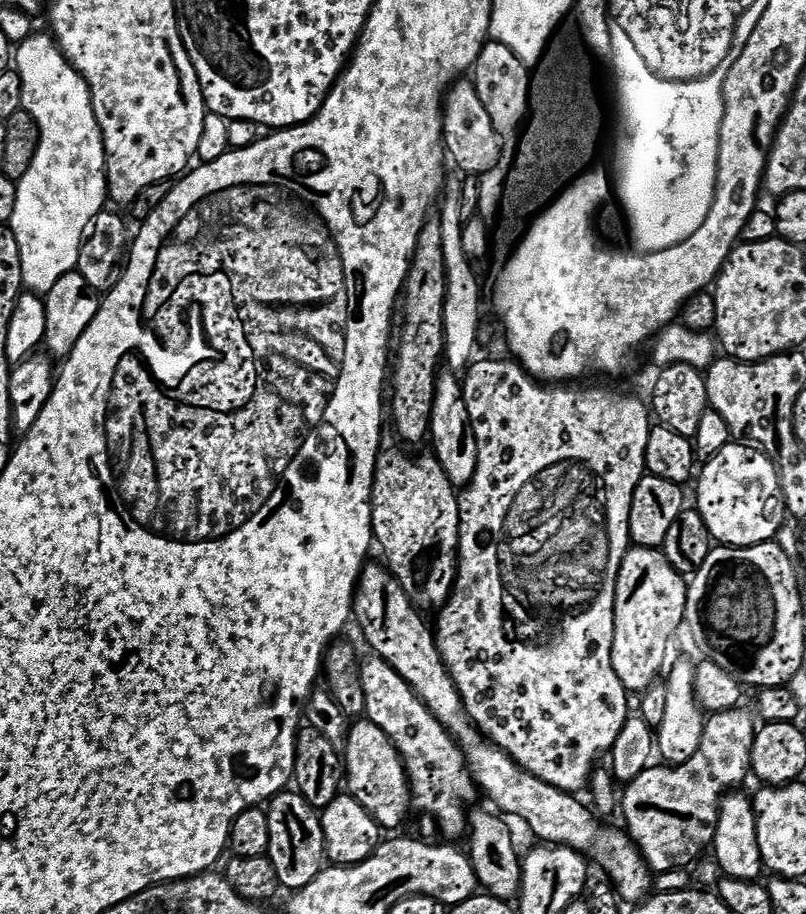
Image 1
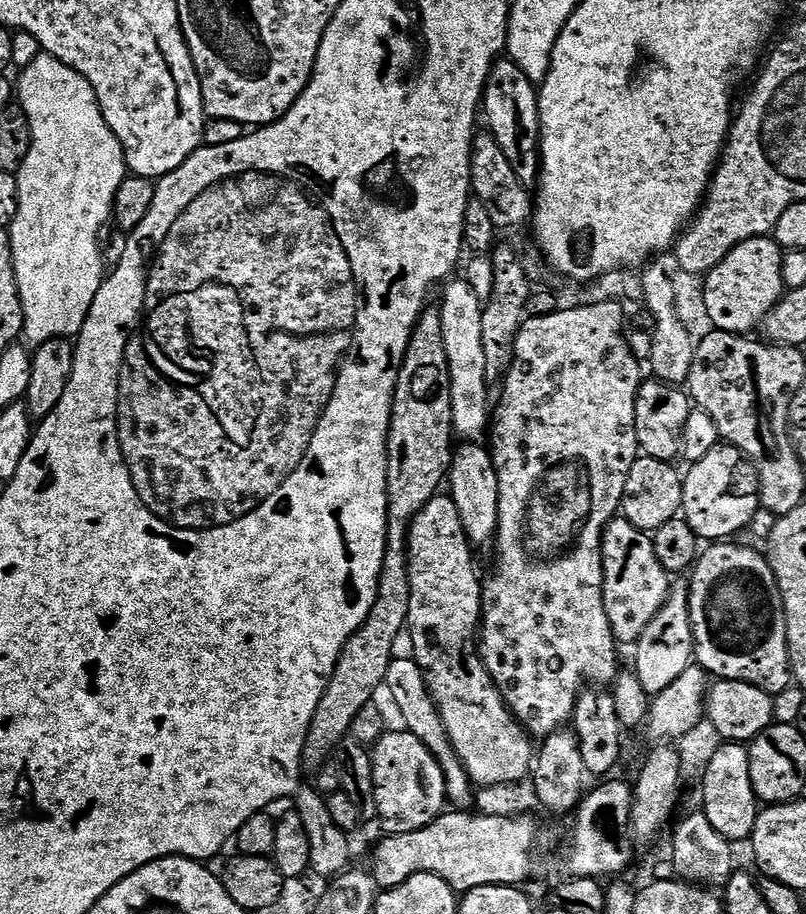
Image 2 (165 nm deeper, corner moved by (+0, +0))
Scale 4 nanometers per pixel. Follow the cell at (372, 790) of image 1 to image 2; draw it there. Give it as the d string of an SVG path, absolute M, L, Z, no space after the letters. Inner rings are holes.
M407 730L385 731L373 745L371 757L377 817L385 835L413 833L443 815L448 804L445 778L439 762L420 738Z

